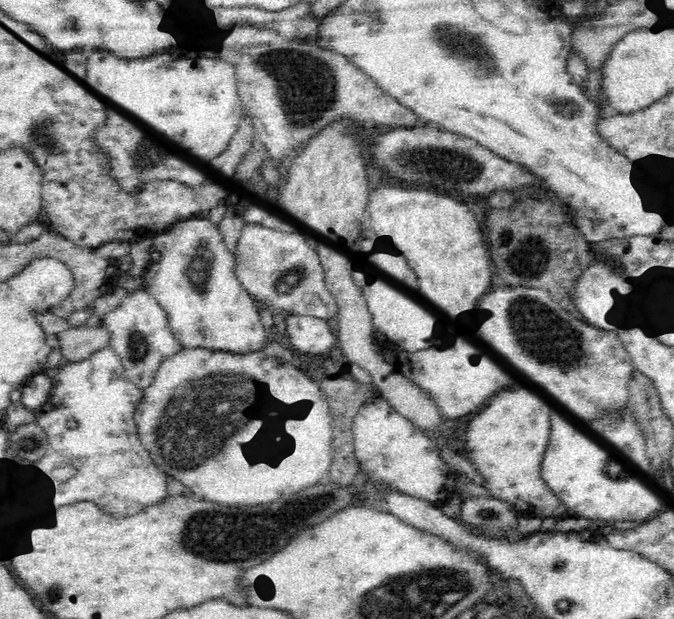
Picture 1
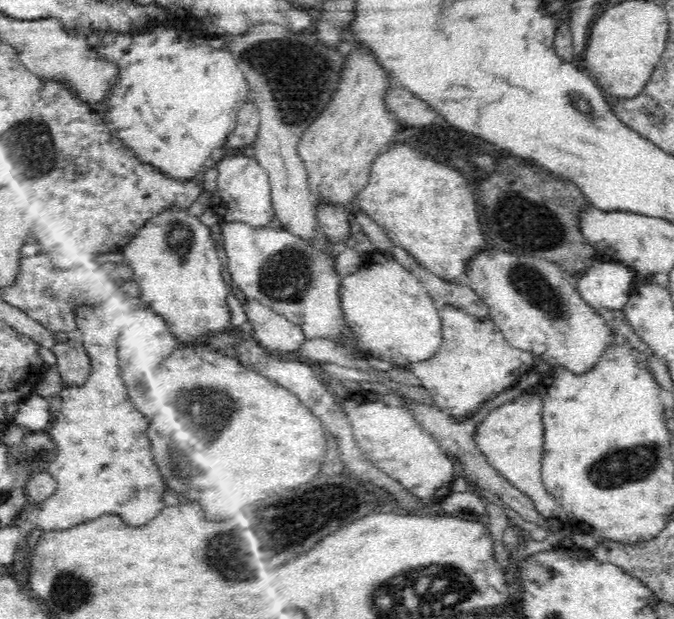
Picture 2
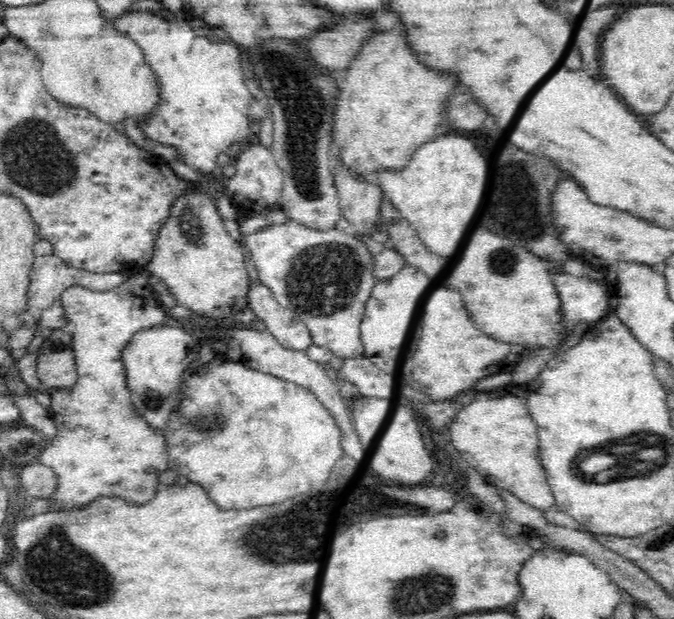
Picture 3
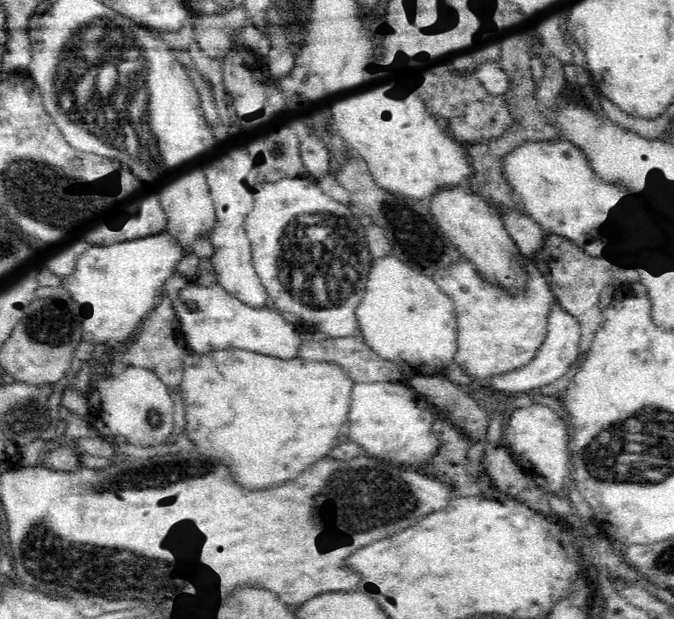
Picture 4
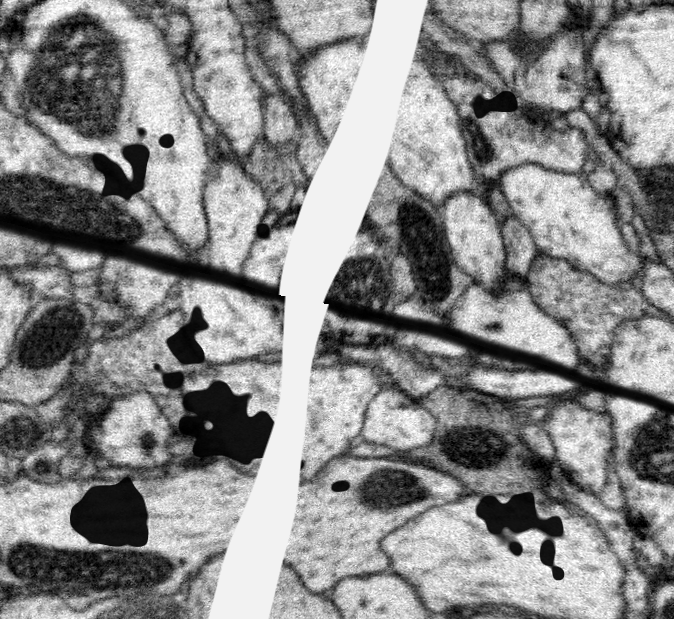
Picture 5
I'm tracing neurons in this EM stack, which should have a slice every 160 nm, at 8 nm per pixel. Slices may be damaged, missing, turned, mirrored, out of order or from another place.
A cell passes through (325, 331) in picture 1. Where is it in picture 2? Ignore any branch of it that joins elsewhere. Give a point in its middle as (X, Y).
(273, 331)

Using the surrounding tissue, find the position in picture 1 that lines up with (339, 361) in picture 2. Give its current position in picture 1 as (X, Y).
(351, 353)

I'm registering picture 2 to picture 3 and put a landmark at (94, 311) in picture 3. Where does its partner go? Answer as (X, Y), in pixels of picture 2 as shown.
(96, 313)

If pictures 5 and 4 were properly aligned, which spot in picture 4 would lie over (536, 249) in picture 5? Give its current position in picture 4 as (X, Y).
(530, 212)

